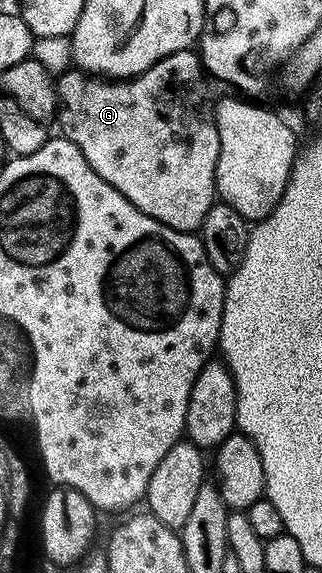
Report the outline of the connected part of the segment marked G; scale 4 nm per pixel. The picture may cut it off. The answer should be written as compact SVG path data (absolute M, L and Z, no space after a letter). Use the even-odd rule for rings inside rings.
M195 50L173 53L172 56L154 65L146 74L134 76L131 79L85 79L89 80L79 80L68 92L65 92L65 99L61 104L61 119L63 118L63 128L67 131L64 132L66 139L74 142L77 150L81 150L81 154L85 154L89 166L93 166L93 170L97 170L97 174L101 174L101 178L105 178L105 182L109 182L109 186L113 186L121 194L125 194L125 198L129 198L129 202L133 202L133 206L137 206L137 210L149 214L149 218L156 225L164 224L178 232L198 233L203 226L205 214L217 200L215 171L219 157L219 120L215 116L217 95L215 96L214 86L216 87L216 85L203 66L202 55Z

